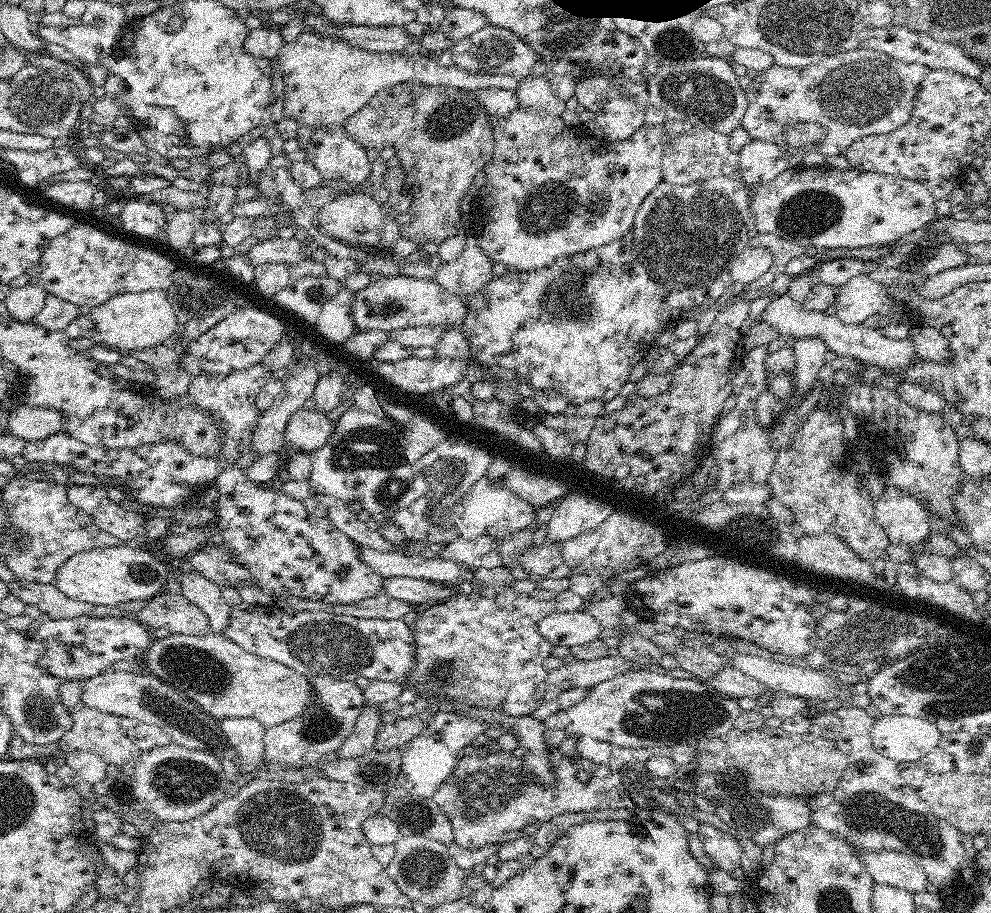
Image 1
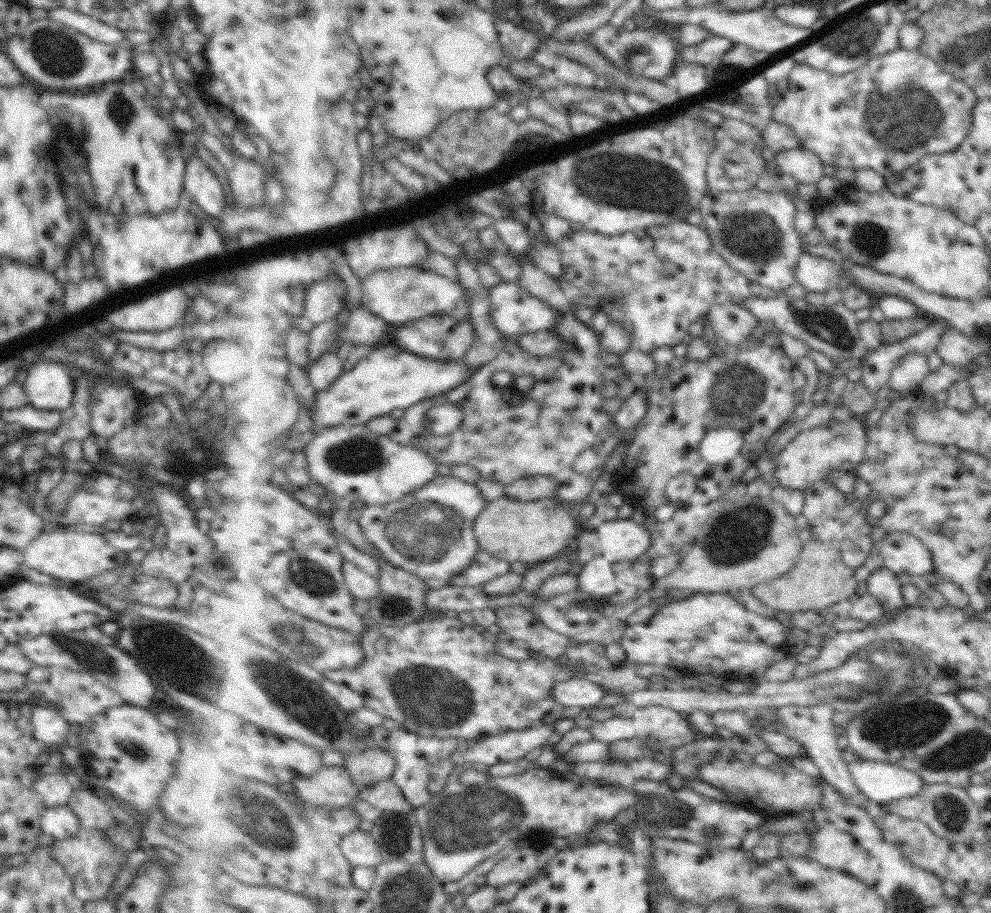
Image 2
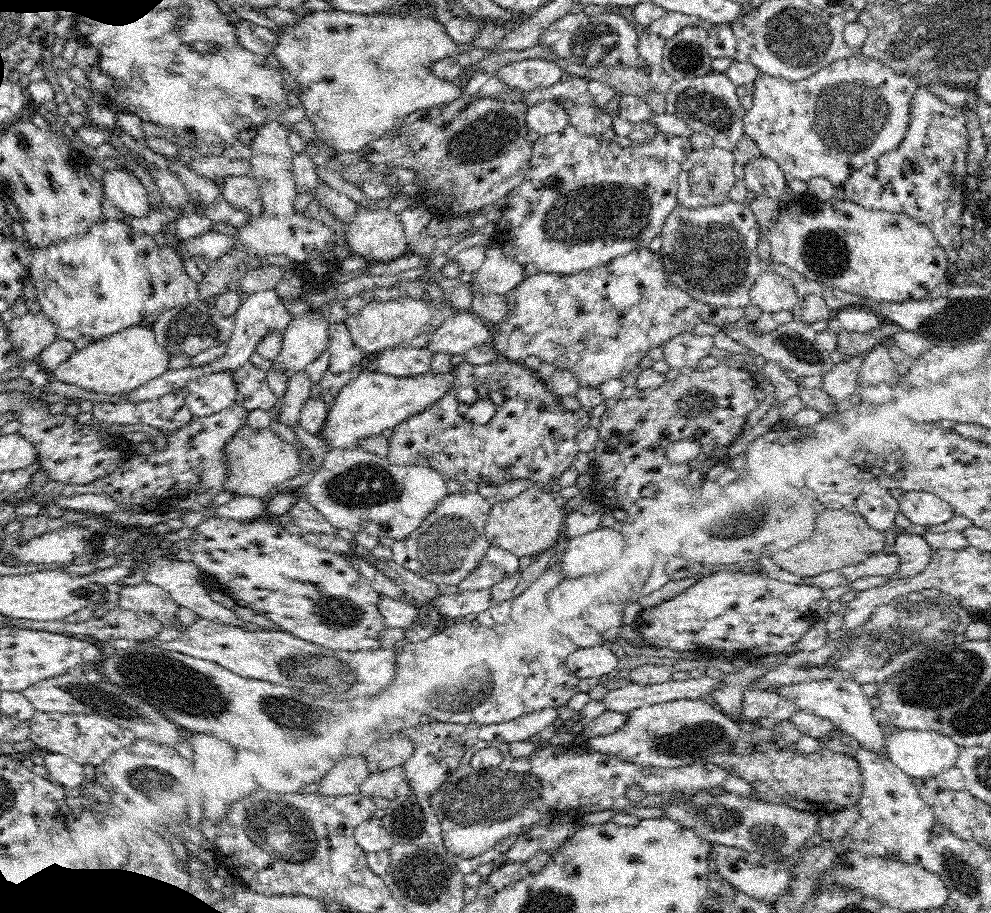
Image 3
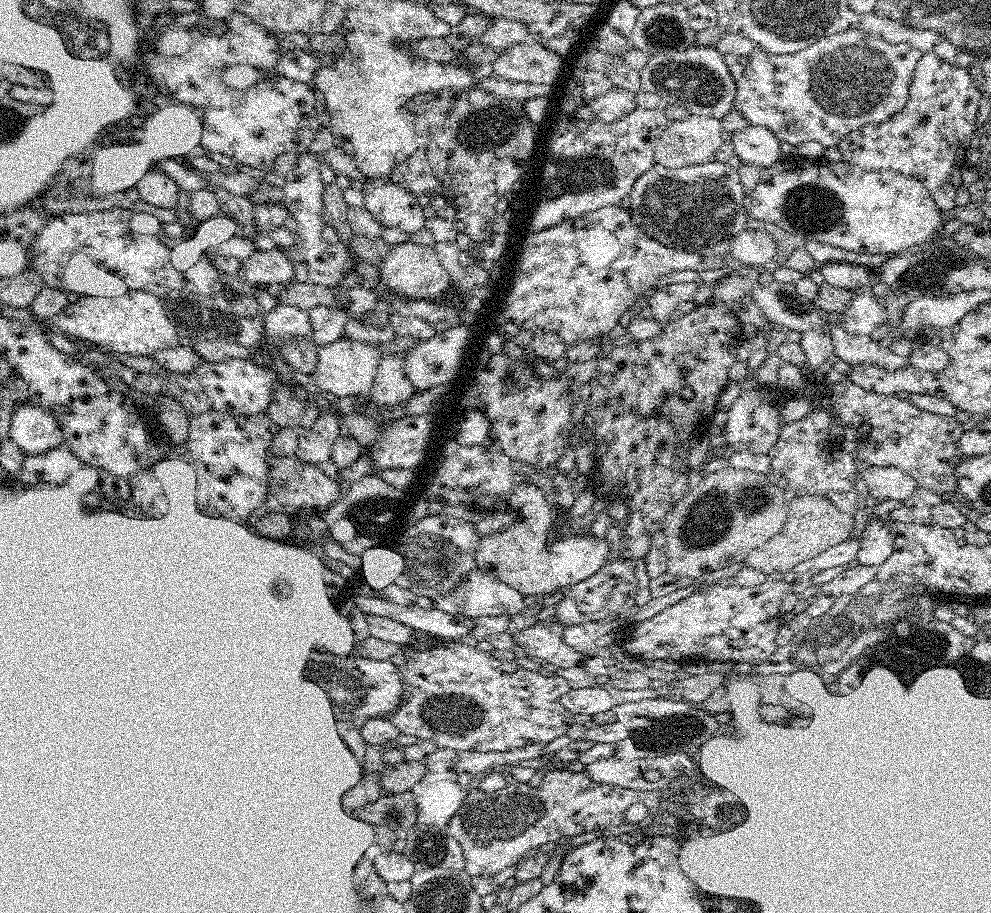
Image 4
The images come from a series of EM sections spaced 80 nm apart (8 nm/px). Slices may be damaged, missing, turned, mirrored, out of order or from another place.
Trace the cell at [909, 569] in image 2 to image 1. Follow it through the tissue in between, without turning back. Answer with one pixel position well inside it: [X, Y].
[902, 517]

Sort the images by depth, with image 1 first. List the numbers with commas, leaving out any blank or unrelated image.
1, 4, 3, 2

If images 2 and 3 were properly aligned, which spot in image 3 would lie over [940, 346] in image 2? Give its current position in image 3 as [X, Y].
[904, 349]

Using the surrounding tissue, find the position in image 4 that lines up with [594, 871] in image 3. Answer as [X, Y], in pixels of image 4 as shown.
[600, 889]

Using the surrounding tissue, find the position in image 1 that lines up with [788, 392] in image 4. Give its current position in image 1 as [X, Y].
[788, 408]

